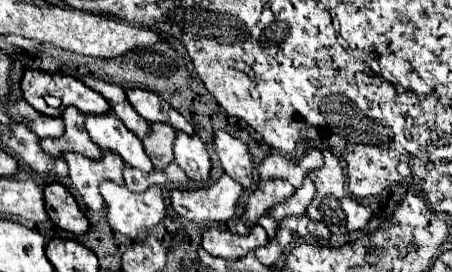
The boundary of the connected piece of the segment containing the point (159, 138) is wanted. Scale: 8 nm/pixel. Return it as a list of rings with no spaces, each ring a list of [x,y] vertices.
[[[151,123],[151,137],[143,141],[143,147],[157,171],[165,171],[165,167],[175,161],[173,143],[175,143],[175,129],[171,125]]]

